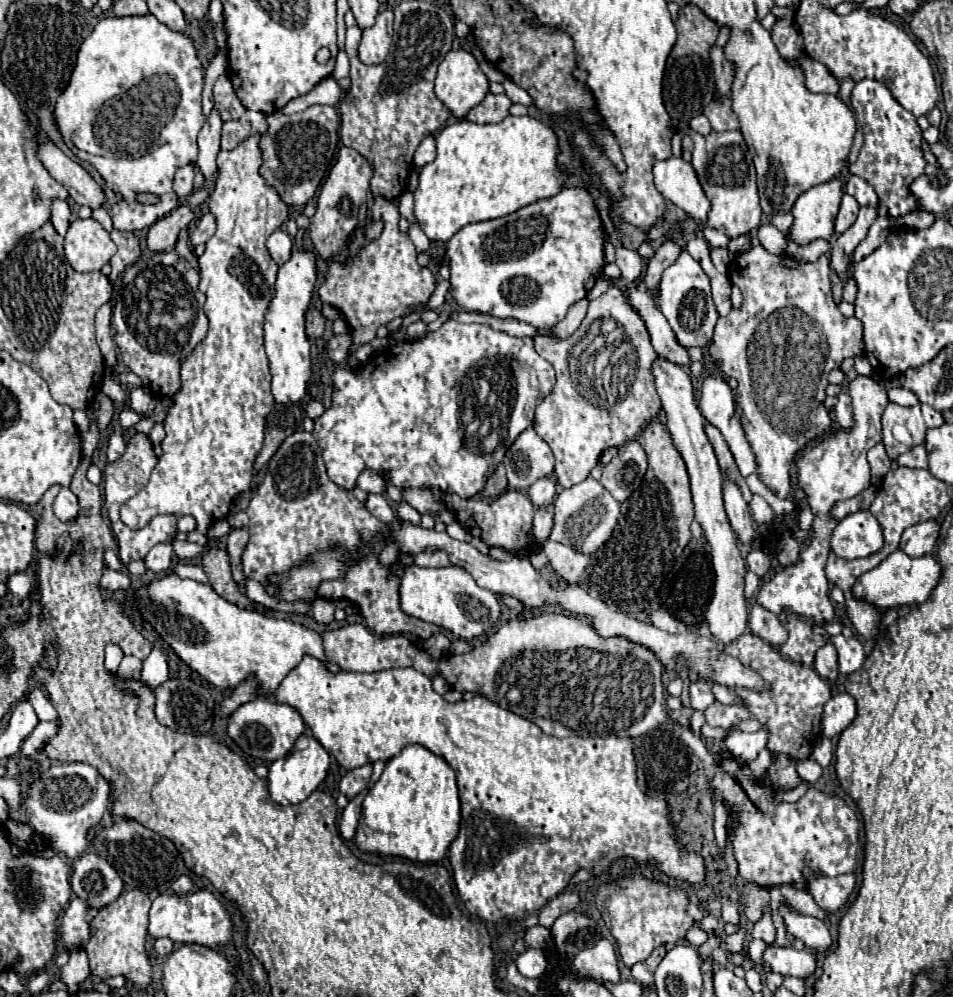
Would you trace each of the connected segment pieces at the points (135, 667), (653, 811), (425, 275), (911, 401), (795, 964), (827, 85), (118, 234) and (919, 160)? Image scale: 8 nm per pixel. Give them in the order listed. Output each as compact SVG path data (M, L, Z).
M123 657L117 675L123 679L139 679L141 677L141 661L137 657Z
M303 657L303 661L281 681L279 689L275 691L275 701L279 703L287 703L291 707L295 707L303 721L307 723L307 727L311 729L313 737L325 747L327 753L331 753L337 763L341 767L345 767L347 771L357 769L361 765L367 763L375 763L375 761L389 761L391 757L395 757L405 745L417 743L427 747L429 751L433 751L435 755L443 757L451 769L455 769L457 775L457 785L459 785L459 799L461 799L461 831L457 835L457 839L451 843L449 847L449 859L451 859L451 867L453 867L453 877L455 877L455 885L459 891L461 901L465 903L465 907L469 909L471 915L477 915L485 921L497 921L501 917L509 917L515 921L521 921L525 917L525 913L529 911L539 911L549 899L555 899L567 885L569 879L581 869L589 869L591 873L599 875L607 869L607 865L611 861L615 861L617 857L635 857L637 861L653 861L659 865L659 869L671 877L679 877L687 883L703 883L705 879L705 867L703 867L703 857L697 853L683 853L683 847L677 845L675 835L673 835L673 825L669 821L667 815L667 805L665 801L657 799L657 797L647 797L639 787L637 787L637 777L635 777L635 761L633 761L633 743L631 739L621 739L615 735L607 735L605 737L565 737L565 739L557 739L551 735L545 735L535 723L531 723L529 719L523 719L503 707L499 707L497 703L489 701L485 695L475 695L469 701L461 701L461 703L447 703L439 693L433 691L431 687L431 679L413 669L393 669L393 671L379 671L379 673L351 673L351 671L341 671L341 673L329 673L323 661L317 661L315 657Z
M375 197L371 205L371 215L381 217L381 235L373 239L367 247L363 247L361 253L349 263L331 261L327 279L319 289L321 301L337 307L343 313L345 321L351 325L351 349L375 339L375 333L381 325L387 325L395 317L403 317L411 305L427 303L435 289L435 277L427 267L421 267L417 263L417 251L409 235L399 233L397 203L385 197Z
M891 387L891 389L887 389L887 393L889 393L889 401L891 401L891 403L897 403L897 405L901 405L901 407L915 407L915 405L919 405L915 393L911 393L911 391L907 391L907 389Z
M769 947L763 953L763 959L765 959L765 971L773 971L797 979L807 979L817 969L815 955L811 955L809 951L795 951L791 947L789 949Z
M801 55L797 61L791 61L791 65L801 67L805 77L805 87L811 93L831 93L831 95L839 93L837 79L819 61L813 61L807 55Z
M113 229L111 239L117 245L117 253L111 257L113 271L111 271L109 279L115 281L121 271L125 271L129 265L133 265L137 261L141 247L139 247L139 239L135 237L135 233L123 233L123 231Z
M863 79L855 85L851 103L855 109L855 117L863 127L865 143L857 155L857 161L849 165L849 173L873 185L881 205L893 219L917 211L921 203L917 201L917 197L913 197L913 193L909 193L909 185L921 173L925 173L927 161L921 151L923 139L915 115L909 113L905 107L897 105L897 99L891 95L885 83L871 79Z

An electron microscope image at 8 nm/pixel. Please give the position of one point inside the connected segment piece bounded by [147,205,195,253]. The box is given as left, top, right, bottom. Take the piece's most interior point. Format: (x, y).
(162, 236)

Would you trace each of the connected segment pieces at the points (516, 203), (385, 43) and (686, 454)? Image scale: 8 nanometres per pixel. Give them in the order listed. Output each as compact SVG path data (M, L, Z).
M507 115L501 123L495 125L477 125L467 119L453 121L445 125L437 135L437 157L433 163L427 163L419 173L419 185L415 191L415 221L423 233L433 243L449 241L461 227L469 223L489 221L515 213L517 209L535 203L539 199L551 197L561 191L565 175L557 169L557 135L543 125L541 121L523 115Z
M385 9L377 15L373 27L363 31L363 39L359 45L359 59L367 65L381 63L391 47L391 29L393 27L393 11Z
M657 359L653 365L653 377L657 385L657 393L663 403L663 411L667 415L667 431L671 433L675 449L681 453L687 473L691 479L691 493L693 493L693 503L695 503L695 519L701 523L703 533L707 543L711 545L711 559L713 559L713 569L715 569L715 593L713 599L707 607L707 623L711 637L723 645L729 645L737 641L747 631L747 605L743 597L743 577L747 573L745 561L739 553L737 547L737 537L729 525L725 507L723 507L723 495L721 495L721 469L717 465L717 457L713 453L713 447L703 431L703 415L699 407L695 405L693 397L693 385L691 377L687 371L683 371L679 365L667 361L667 359Z

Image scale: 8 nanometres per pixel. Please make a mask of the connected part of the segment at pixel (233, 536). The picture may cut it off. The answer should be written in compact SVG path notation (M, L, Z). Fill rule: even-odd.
M231 529L227 535L227 553L229 553L231 569L233 569L233 579L241 589L245 587L245 575L241 571L241 553L243 553L247 541L249 541L247 529Z

